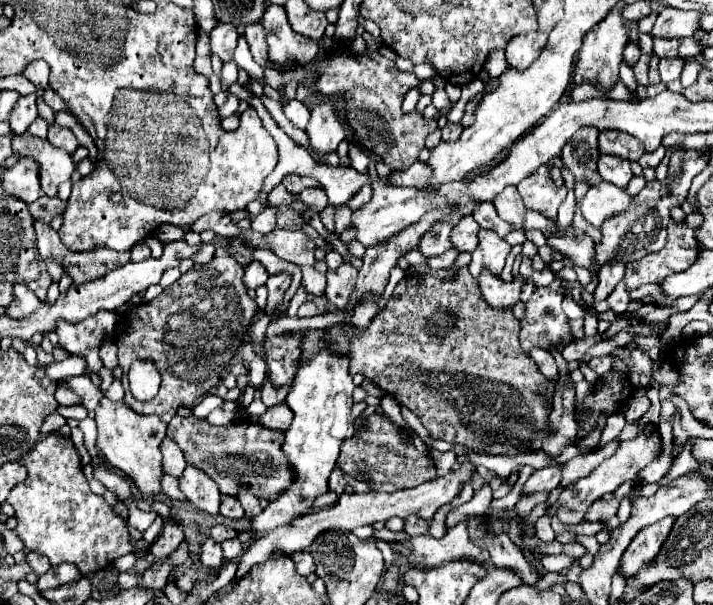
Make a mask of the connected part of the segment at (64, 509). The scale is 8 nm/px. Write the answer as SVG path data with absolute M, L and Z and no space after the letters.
M47 435L25 453L19 463L27 467L29 477L11 489L7 501L15 509L15 533L25 547L45 555L51 567L73 563L83 577L91 577L133 551L125 519L119 517L101 495L89 489L79 453L69 437L61 445L61 435Z

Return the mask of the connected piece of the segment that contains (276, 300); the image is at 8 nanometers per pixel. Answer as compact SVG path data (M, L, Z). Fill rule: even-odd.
M279 273L275 277L269 277L267 281L267 289L269 289L269 297L267 297L267 307L265 307L265 313L269 315L271 321L279 319L279 305L283 302L285 297L285 291L289 289L289 283L291 283L291 275L289 273Z

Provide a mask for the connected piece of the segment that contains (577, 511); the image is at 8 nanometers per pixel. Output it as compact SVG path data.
M645 423L645 425L643 425L643 431L641 431L635 439L623 441L623 443L619 445L619 449L615 451L615 455L611 455L607 461L603 461L591 475L587 475L587 477L579 479L575 485L567 487L567 489L559 495L557 503L553 503L553 505L549 507L551 515L557 513L559 521L563 521L565 525L579 525L579 523L583 523L583 521L585 521L585 513L587 513L587 509L593 505L593 501L601 499L601 497L607 495L607 493L613 493L621 483L635 479L635 475L637 475L645 465L649 465L651 461L655 461L659 453L661 453L661 433L659 433L659 427L657 427L655 423Z

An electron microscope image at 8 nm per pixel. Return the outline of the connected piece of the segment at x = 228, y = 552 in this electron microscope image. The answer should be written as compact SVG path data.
M239 539L223 541L221 547L223 547L223 553L225 553L225 559L229 559L229 561L235 561L237 553L241 553L241 541Z

